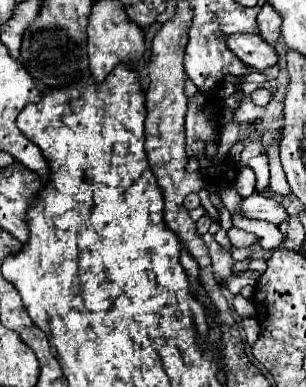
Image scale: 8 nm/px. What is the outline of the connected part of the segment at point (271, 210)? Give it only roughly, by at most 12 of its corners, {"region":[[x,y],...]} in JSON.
{"region":[[243,197],[239,209],[249,219],[279,225],[287,211],[279,201]]}

